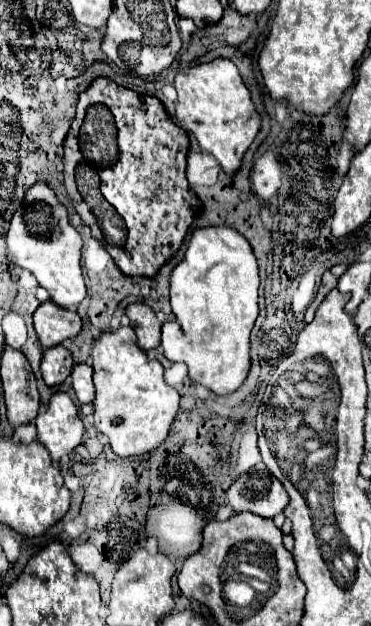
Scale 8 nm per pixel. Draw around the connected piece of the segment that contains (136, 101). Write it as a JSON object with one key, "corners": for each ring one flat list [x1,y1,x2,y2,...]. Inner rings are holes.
{"corners":[[98,77,80,93,76,105,80,121,90,101,102,101,102,105,114,113,118,129,118,157,114,157,110,165,102,165,98,175,102,195,116,207,126,223,126,239,120,245,106,243,106,249,122,273,152,277,178,251,196,211,200,209,200,201,192,193,184,175,188,133,178,127,172,117,168,121,168,113,156,97,140,95,106,77]]}

